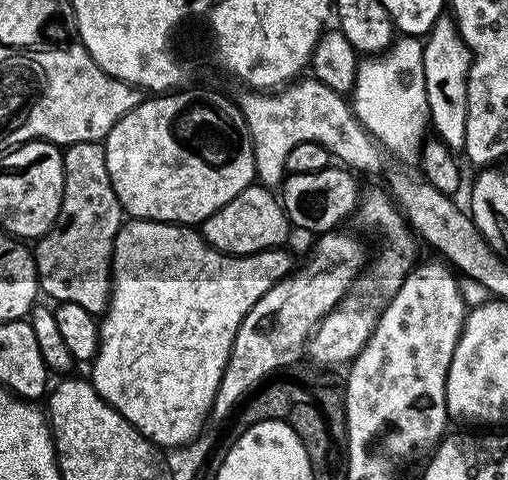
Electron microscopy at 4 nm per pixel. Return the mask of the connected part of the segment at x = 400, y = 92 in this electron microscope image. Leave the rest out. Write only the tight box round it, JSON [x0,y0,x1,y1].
[349,37,429,159]

